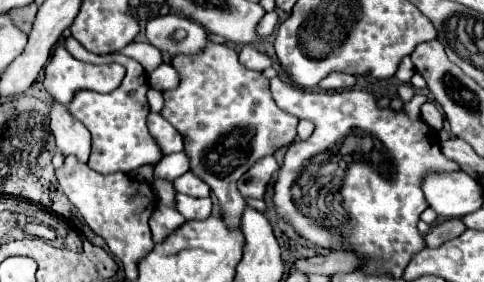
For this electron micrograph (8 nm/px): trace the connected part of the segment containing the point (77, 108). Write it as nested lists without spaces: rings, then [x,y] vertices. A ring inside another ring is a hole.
[[[72,36],[64,40],[64,46],[68,48],[68,52],[82,60],[82,62],[92,62],[92,64],[108,64],[108,62],[118,62],[126,68],[126,76],[122,80],[122,84],[112,90],[110,94],[96,94],[90,90],[78,90],[72,98],[72,102],[68,104],[68,112],[80,120],[92,134],[92,154],[88,160],[88,166],[98,170],[100,174],[114,174],[114,172],[130,172],[136,170],[144,164],[156,166],[162,160],[162,150],[158,146],[158,142],[152,138],[152,134],[148,132],[148,114],[150,114],[150,106],[146,100],[146,92],[148,92],[148,80],[146,80],[146,72],[144,68],[128,56],[122,54],[92,54],[88,52],[78,40],[74,40]]]

